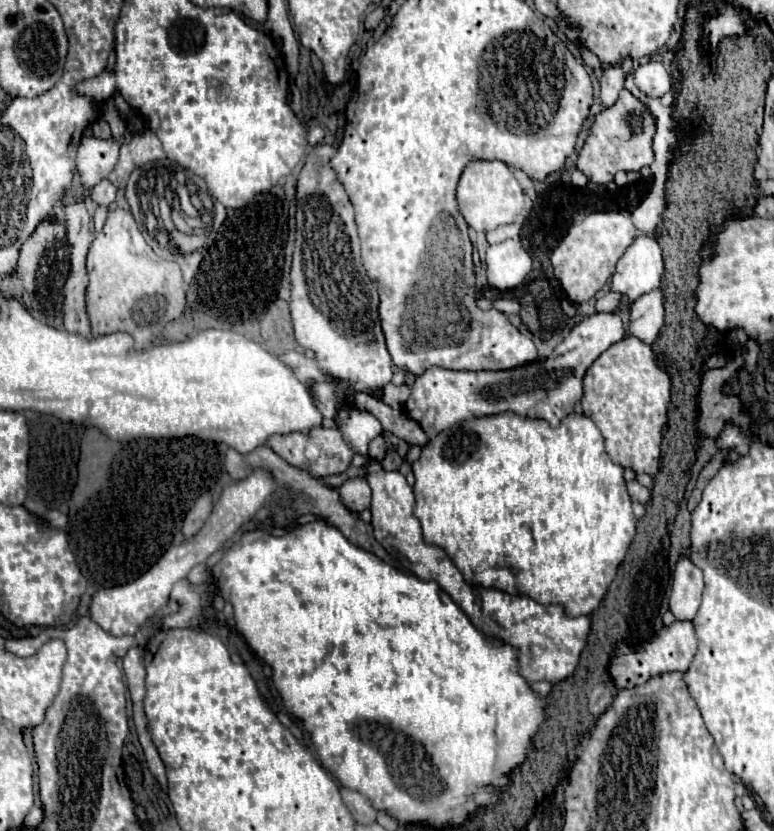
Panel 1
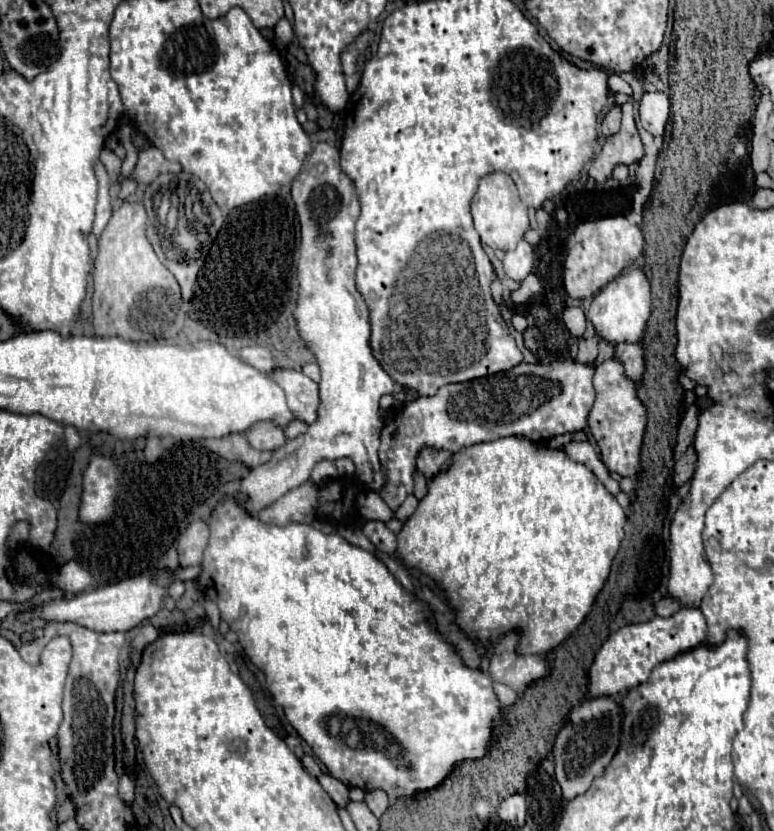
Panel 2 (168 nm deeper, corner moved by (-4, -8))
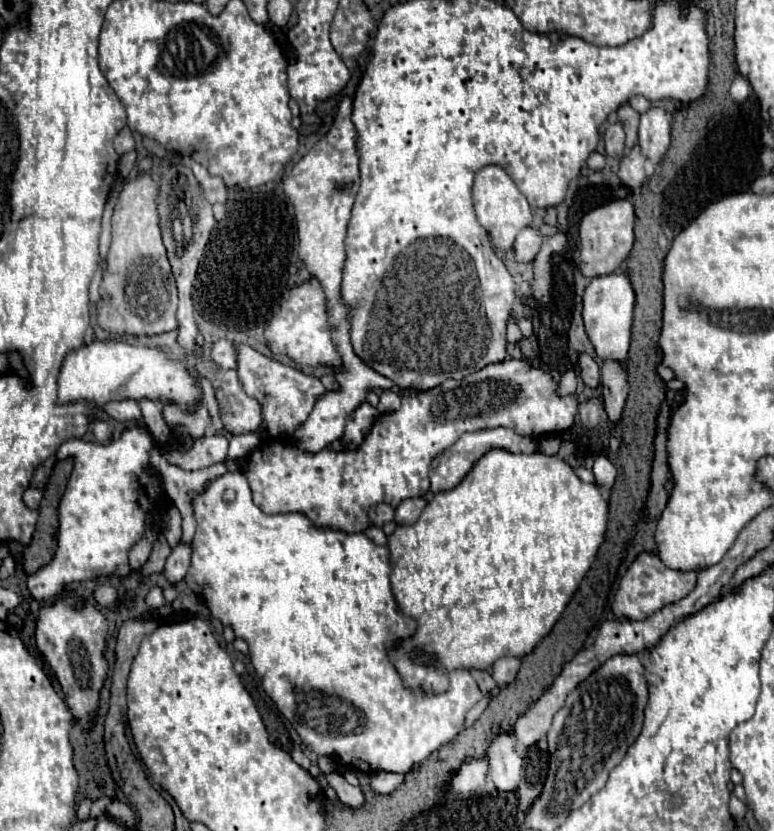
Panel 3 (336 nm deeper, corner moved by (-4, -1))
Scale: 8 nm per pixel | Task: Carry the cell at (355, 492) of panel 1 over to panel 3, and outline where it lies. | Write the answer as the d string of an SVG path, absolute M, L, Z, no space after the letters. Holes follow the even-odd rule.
M378 503L370 509L370 521L374 527L382 527L384 523L390 523L394 519L394 509L386 503Z

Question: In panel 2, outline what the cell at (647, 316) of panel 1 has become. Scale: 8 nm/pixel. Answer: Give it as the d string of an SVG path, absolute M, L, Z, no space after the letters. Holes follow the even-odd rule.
M620 342L616 346L616 354L614 358L622 360L624 366L626 366L626 374L632 376L634 380L640 380L642 378L642 372L644 372L644 346L642 342Z

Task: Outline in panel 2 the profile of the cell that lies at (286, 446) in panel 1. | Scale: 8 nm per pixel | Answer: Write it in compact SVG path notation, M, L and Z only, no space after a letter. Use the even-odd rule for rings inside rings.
M270 422L256 424L254 428L250 428L246 432L246 440L252 444L252 448L268 450L268 452L274 452L274 450L278 450L280 446L286 444L284 430L274 426L274 424L270 424Z

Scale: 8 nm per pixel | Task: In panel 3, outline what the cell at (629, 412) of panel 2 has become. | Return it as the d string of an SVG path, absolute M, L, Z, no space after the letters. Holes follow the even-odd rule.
M578 353L578 369L580 369L580 377L584 381L586 387L596 389L600 385L600 371L598 371L598 363L586 355L586 353Z

